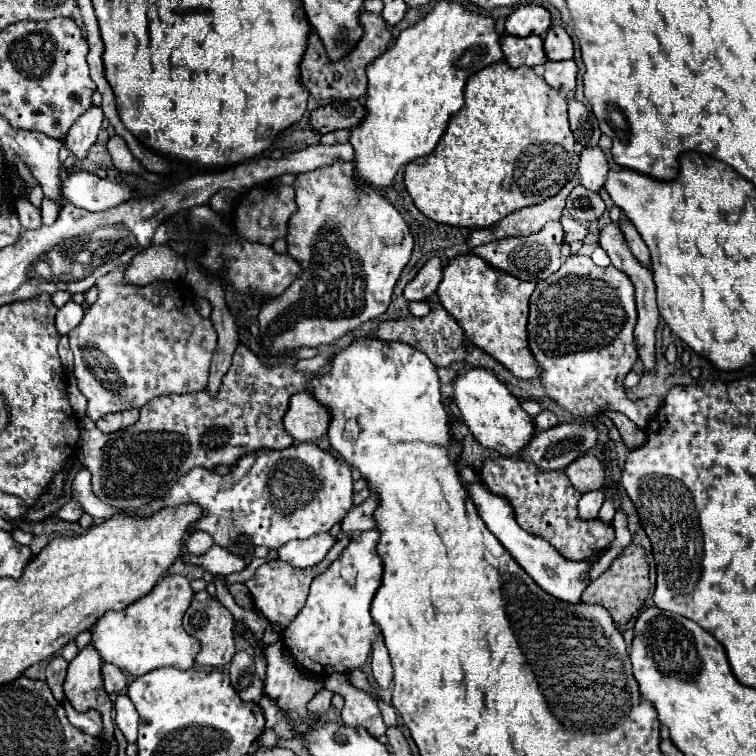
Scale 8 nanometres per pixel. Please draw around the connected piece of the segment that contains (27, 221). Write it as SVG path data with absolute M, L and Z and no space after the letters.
M28 199L16 201L16 213L18 213L18 219L24 229L40 229L40 225L42 225L40 211Z

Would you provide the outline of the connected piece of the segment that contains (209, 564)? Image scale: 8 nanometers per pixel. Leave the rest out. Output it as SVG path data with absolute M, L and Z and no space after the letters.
M212 545L204 555L200 557L194 557L194 555L188 555L188 551L184 549L184 559L188 563L194 563L194 565L200 565L204 567L206 571L210 571L212 575L230 575L230 573L236 573L236 571L242 571L246 567L246 563L250 561L250 555L232 555L228 549L222 549L218 545Z

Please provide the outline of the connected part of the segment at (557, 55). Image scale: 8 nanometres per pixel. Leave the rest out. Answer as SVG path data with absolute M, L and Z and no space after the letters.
M550 27L544 37L544 53L548 61L566 61L572 59L574 47L570 35L562 27Z

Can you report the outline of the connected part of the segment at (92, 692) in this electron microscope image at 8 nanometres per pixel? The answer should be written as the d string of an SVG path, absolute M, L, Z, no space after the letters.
M86 645L78 653L78 657L72 659L68 665L64 693L76 711L96 709L102 713L102 717L104 717L102 739L110 741L110 739L114 739L114 725L110 719L112 701L104 689L102 665L104 665L104 661L100 659L100 653L94 649L94 645Z

